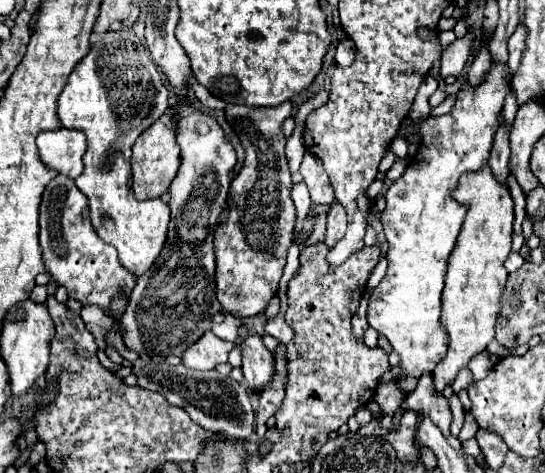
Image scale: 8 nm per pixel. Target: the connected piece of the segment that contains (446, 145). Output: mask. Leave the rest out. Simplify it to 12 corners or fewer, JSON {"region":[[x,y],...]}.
{"region":[[508,66],[422,122],[380,216],[368,324],[410,392],[448,350],[446,260],[464,172],[490,158]]}

